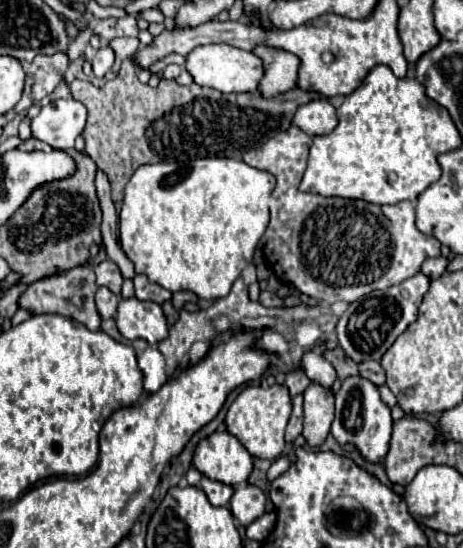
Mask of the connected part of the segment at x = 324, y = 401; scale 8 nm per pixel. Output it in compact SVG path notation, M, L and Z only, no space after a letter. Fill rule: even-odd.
M311 382L309 388L303 392L305 396L305 422L303 422L303 436L307 438L307 444L311 446L321 446L329 434L329 428L331 428L331 422L333 422L333 414L331 410L335 410L335 396L329 388L317 384L317 382Z

